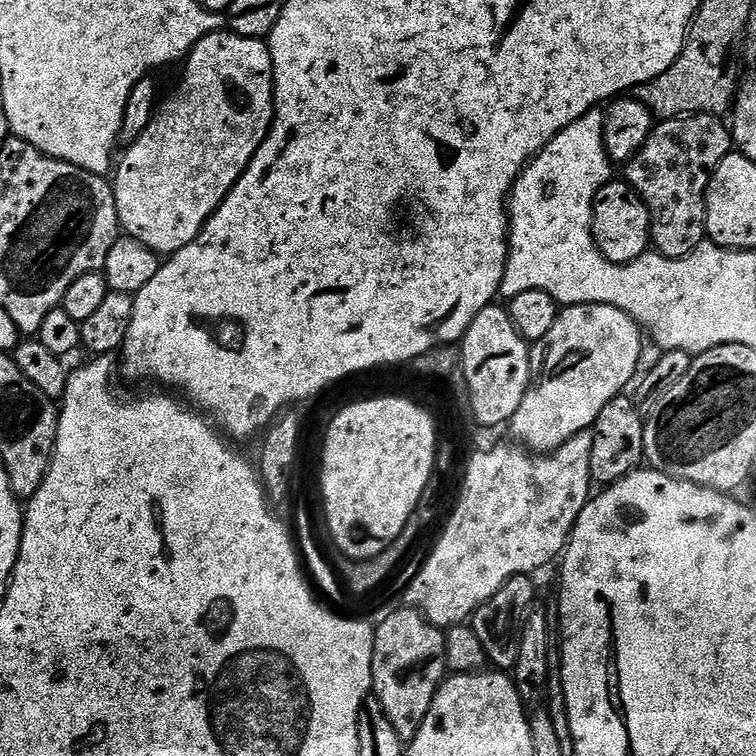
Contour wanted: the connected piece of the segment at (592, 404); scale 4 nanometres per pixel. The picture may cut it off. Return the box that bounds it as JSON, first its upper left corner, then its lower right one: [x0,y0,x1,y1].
[510,304,644,454]

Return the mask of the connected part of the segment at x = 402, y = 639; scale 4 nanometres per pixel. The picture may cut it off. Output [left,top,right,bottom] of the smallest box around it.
[372,606,448,742]

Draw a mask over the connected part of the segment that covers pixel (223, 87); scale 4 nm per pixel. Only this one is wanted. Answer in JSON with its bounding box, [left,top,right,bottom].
[114,30,276,254]

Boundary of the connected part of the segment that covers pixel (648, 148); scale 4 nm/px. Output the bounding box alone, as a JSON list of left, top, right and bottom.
[626,112,733,260]

